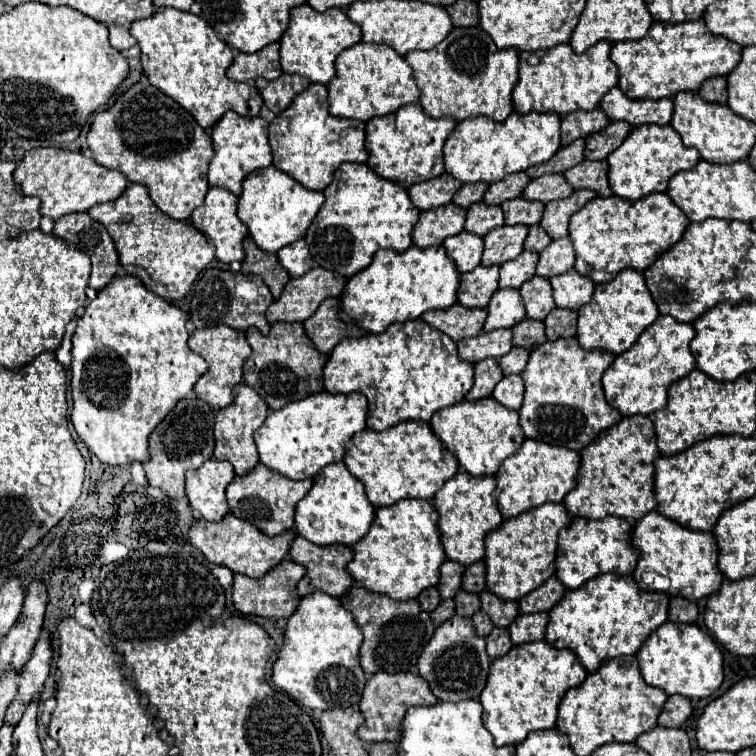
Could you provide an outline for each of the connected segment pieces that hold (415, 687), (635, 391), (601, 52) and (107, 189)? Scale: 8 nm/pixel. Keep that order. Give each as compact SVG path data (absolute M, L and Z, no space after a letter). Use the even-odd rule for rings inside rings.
M375 673L365 689L361 699L361 713L365 715L365 725L359 727L357 735L365 743L379 743L379 741L393 741L401 739L401 717L405 717L409 707L417 705L435 705L437 697L433 697L427 681L415 673Z
M659 315L657 321L647 327L631 349L617 355L611 367L603 375L603 389L607 403L621 415L649 415L667 405L667 389L673 381L687 377L695 369L695 357L689 343L695 337L691 323L675 321L669 315Z
M599 41L593 49L585 53L573 53L569 43L561 43L557 47L537 51L539 63L531 65L527 59L531 53L521 53L521 67L519 67L519 83L513 91L513 107L517 113L531 113L531 111L553 111L559 115L583 109L591 111L599 105L601 97L617 85L617 65L609 59L611 43Z
M31 149L19 161L15 173L15 181L21 185L25 195L39 197L41 207L39 213L57 221L59 217L75 211L89 211L93 205L109 203L117 199L129 185L121 171L109 171L97 165L91 157L81 153L73 153L67 149Z

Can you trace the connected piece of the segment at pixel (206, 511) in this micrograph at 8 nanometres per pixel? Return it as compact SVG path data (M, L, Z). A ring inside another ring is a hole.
M209 459L201 469L187 473L187 499L201 517L207 521L221 521L229 513L225 497L227 485L233 481L235 471L229 461Z

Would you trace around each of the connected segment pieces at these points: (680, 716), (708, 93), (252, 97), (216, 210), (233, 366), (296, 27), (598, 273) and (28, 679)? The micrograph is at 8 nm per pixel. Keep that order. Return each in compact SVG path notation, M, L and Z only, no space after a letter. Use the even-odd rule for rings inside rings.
M671 695L659 715L659 725L661 727L681 727L689 715L693 713L693 707L691 707L691 701L681 697L681 695Z
M713 77L705 81L699 95L709 103L727 103L727 77Z
M165 7L163 11L155 11L149 19L135 21L131 35L139 41L141 65L149 83L187 109L203 129L211 129L225 111L259 115L263 101L257 87L227 77L227 69L233 63L233 49L225 45L201 17Z
M211 187L203 205L193 211L191 215L193 225L205 233L213 245L217 247L217 259L221 263L233 263L233 261L243 261L245 259L245 251L243 251L243 239L247 237L247 225L241 223L241 219L237 217L237 197L225 189L219 187Z
M227 325L197 329L189 337L189 347L209 363L209 371L195 385L197 397L201 401L205 401L207 405L211 405L213 409L223 409L223 407L231 405L235 399L233 389L235 389L235 385L239 385L243 381L243 363L247 361L247 357L251 353L251 347L245 339L245 333L235 331Z
M299 5L291 9L289 29L281 39L281 65L285 73L297 73L313 83L329 83L335 73L335 59L343 49L361 41L361 27L353 25L343 9L327 9L317 13L309 5Z
M651 193L637 201L611 197L595 197L579 209L569 221L569 237L573 239L577 261L575 269L595 283L613 281L627 267L645 271L653 259L673 247L689 225L687 215L669 199L667 193Z
M43 629L37 645L33 647L33 657L29 659L29 665L25 665L25 669L21 669L19 673L19 693L7 709L5 723L19 723L27 705L41 693L43 683L51 669L51 659L53 659L51 635Z

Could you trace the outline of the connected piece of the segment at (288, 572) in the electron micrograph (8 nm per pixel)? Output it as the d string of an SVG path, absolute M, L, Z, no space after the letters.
M283 561L275 569L271 569L261 579L251 579L247 575L235 575L233 581L233 605L241 615L259 615L267 619L287 619L293 615L293 609L297 609L297 601L301 599L297 595L297 581L305 575L305 569L295 561Z

